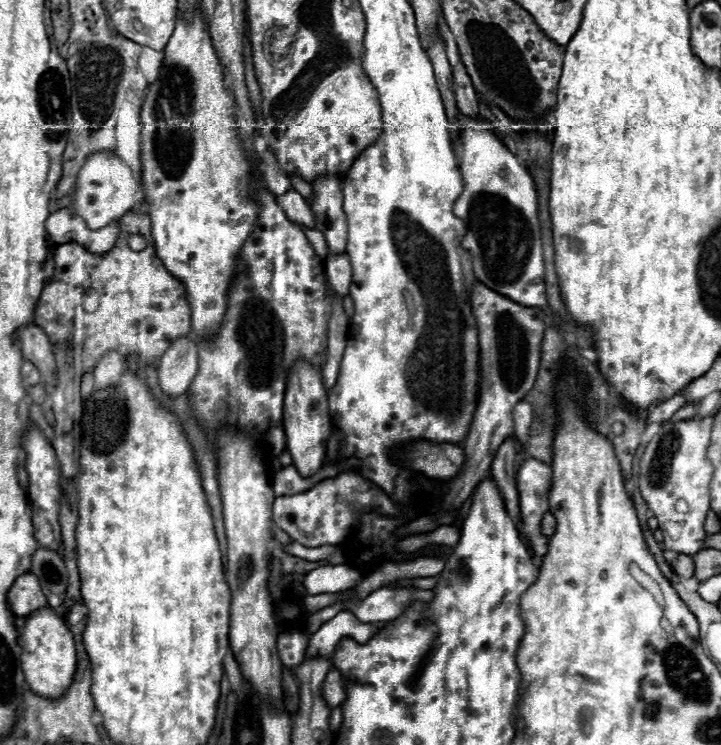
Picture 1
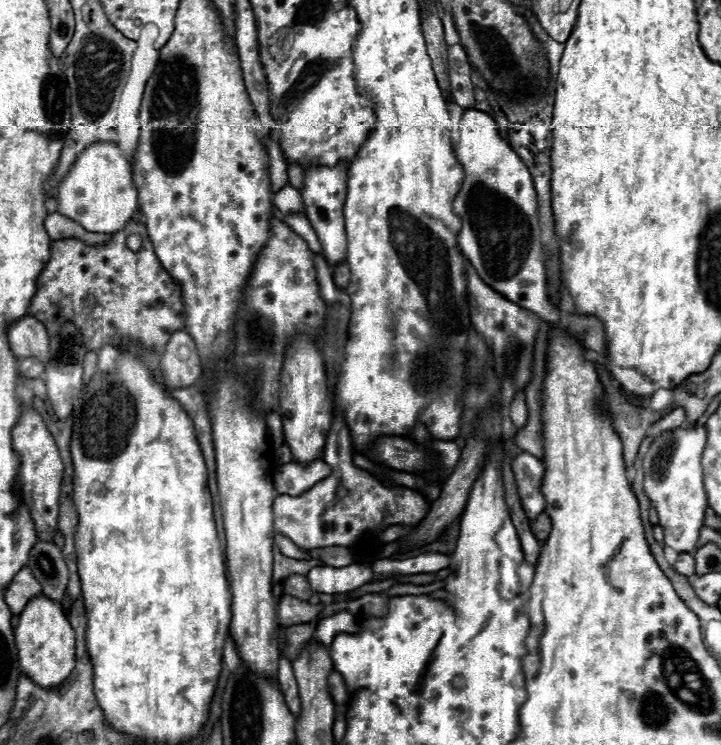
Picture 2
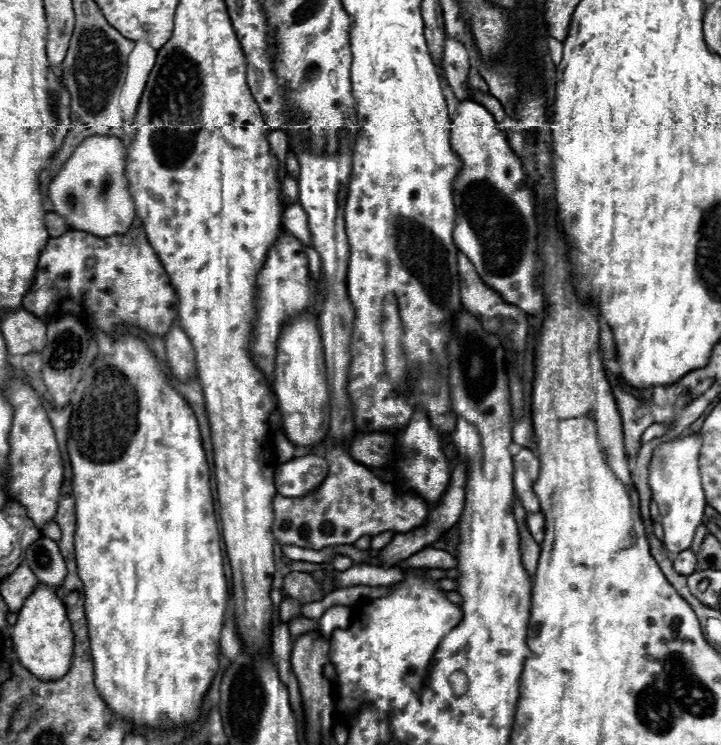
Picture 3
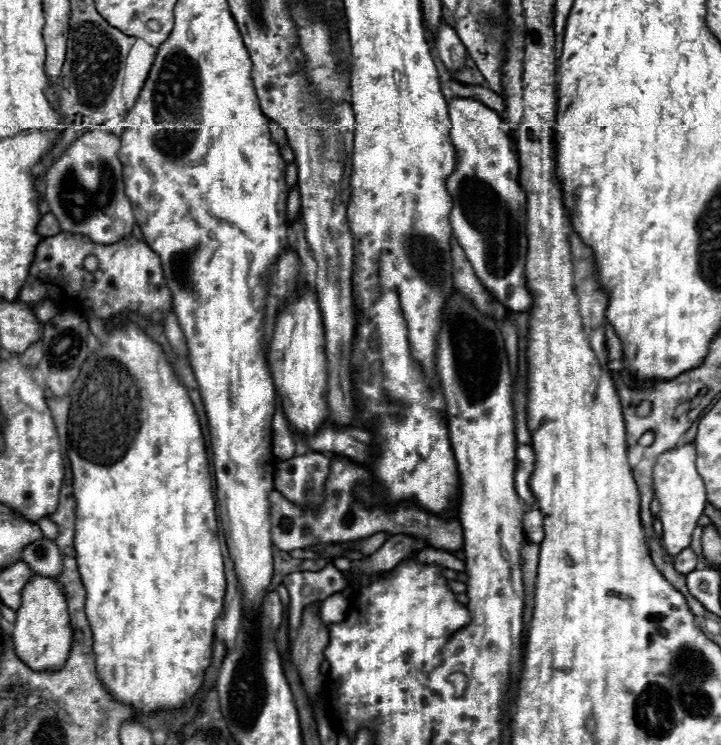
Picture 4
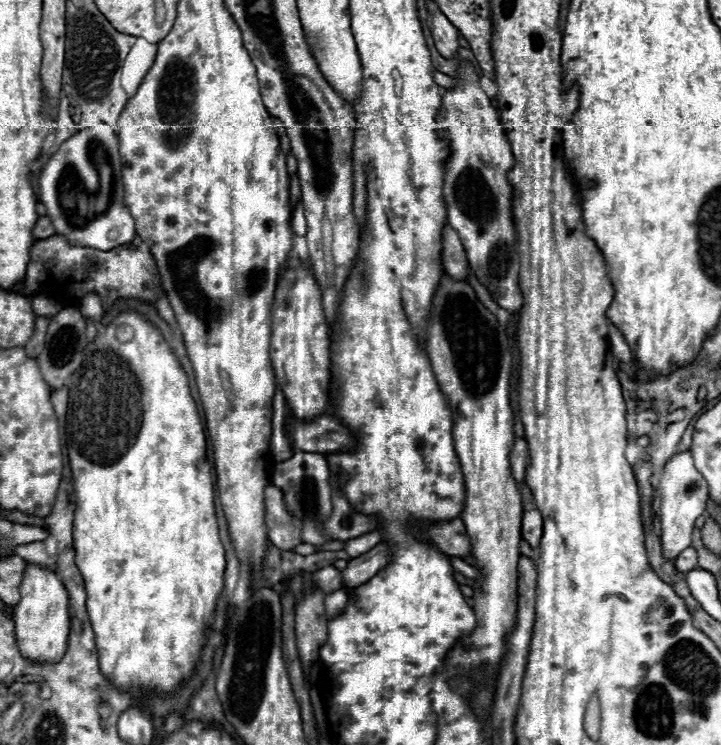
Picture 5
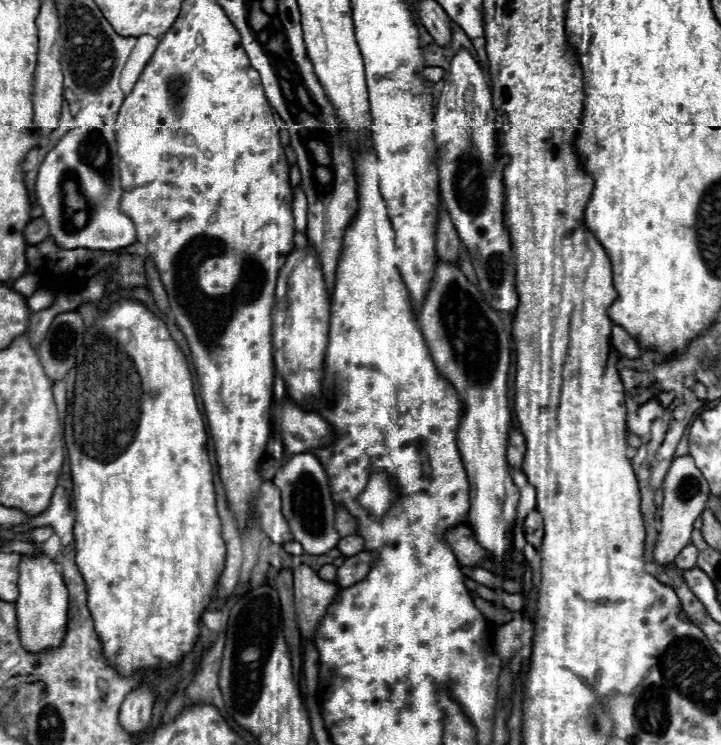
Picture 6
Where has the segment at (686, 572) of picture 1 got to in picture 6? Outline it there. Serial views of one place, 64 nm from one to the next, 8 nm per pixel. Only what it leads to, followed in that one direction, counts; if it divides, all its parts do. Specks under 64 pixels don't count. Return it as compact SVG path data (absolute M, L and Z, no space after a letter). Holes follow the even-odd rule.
M688 544L674 560L674 564L680 568L680 570L690 570L696 566L696 548L692 544Z

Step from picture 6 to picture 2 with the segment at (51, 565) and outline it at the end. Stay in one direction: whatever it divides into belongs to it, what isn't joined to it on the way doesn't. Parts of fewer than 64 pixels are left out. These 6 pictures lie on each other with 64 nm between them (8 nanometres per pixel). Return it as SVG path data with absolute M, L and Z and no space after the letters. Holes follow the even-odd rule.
M44 594L36 596L20 614L20 622L14 630L18 656L22 672L42 688L56 688L60 686L74 670L74 630L64 616L62 608L46 598Z

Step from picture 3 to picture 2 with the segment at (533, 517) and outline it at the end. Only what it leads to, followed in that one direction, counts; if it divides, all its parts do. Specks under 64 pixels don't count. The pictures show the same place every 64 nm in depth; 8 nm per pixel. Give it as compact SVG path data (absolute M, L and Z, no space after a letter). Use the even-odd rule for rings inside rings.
M540 514L540 516L536 518L536 522L532 524L532 532L534 532L534 536L536 536L540 542L548 538L550 528L552 528L552 524L550 524L550 516L548 516L548 514Z

